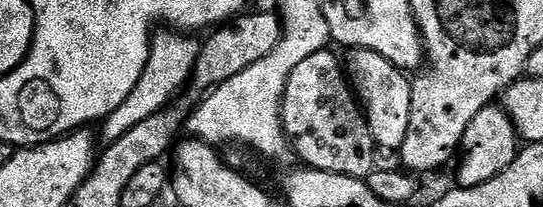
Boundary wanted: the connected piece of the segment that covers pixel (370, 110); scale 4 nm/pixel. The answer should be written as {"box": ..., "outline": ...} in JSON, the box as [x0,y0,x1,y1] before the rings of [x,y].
{"box":[344,49,412,150],"outline":[[[351,49],[345,54],[344,64],[346,75],[352,79],[355,94],[362,106],[362,112],[368,119],[368,127],[372,131],[372,139],[379,150],[394,149],[401,150],[404,143],[404,135],[408,135],[408,114],[412,112],[412,81],[407,74],[398,69],[384,55],[367,49]]]}

